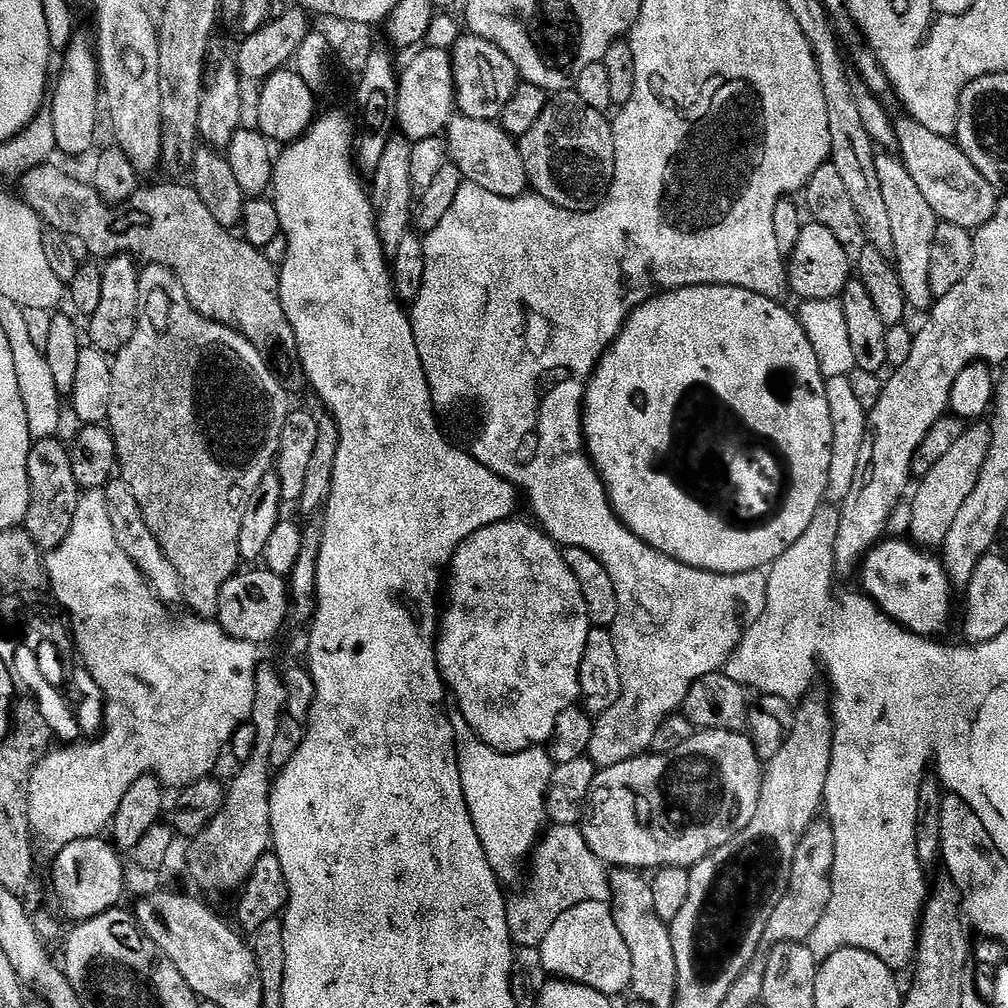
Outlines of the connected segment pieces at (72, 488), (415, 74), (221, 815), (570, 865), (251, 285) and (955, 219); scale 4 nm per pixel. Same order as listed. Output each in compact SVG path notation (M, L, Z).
M55 436L35 441L28 455L28 481L30 506L22 526L28 531L30 538L34 538L40 549L58 548L66 538L66 534L70 534L70 526L74 522L74 510L78 510L78 502L82 495L82 489L74 478L69 445L57 440Z
M427 47L409 67L399 73L399 77L395 127L413 142L441 135L456 108L456 87L449 50Z
M264 664L259 665L255 674L254 707L251 710L250 722L256 730L256 743L250 759L242 764L241 772L232 780L232 785L227 785L224 793L224 805L218 810L218 818L202 830L202 834L191 837L187 875L192 875L192 880L204 892L232 892L243 888L254 866L258 866L258 858L270 851L272 842L272 827L270 826L270 794L274 779L270 762L271 745L275 741L278 725L287 709L286 688L281 673Z
M552 824L549 832L539 837L532 849L528 889L508 900L508 925L510 938L517 949L539 949L541 942L550 934L550 926L574 906L582 902L609 903L612 898L609 869L586 846L586 838L575 824Z
M52 162L39 164L23 173L18 180L20 199L25 200L40 215L47 227L58 230L66 237L82 238L82 246L86 246L89 257L131 256L137 262L169 268L178 282L182 282L182 290L186 290L186 298L190 298L190 306L194 306L198 314L243 332L244 337L257 346L276 344L283 336L291 337L292 327L282 322L284 311L280 305L280 274L277 265L272 265L261 249L246 243L235 231L219 225L191 183L168 182L172 184L156 184L153 188L140 186L130 199L113 206L96 193L87 179L79 180L54 165Z
M897 119L894 124L898 137L898 154L906 170L910 170L910 178L914 178L914 183L926 198L930 210L934 210L937 221L969 230L975 230L990 222L990 218L994 218L998 203L996 185L982 178L974 162L966 158L955 139L934 134L934 130L926 130L926 126L922 126L917 120L903 119Z

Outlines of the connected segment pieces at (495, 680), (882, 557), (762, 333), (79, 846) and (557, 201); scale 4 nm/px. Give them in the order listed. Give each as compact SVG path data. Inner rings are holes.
M520 518L503 520L501 524L491 524L474 533L464 541L452 555L452 562L446 572L446 596L448 592L448 609L443 609L438 620L438 635L436 638L436 661L440 667L440 677L444 679L447 691L456 695L459 715L463 716L465 725L474 730L474 734L486 746L506 754L532 752L536 747L547 745L554 734L554 726L558 722L558 714L562 710L573 707L581 699L580 667L586 654L588 634L594 625L588 614L588 603L582 598L582 590L578 578L566 566L561 545L557 544L547 532L531 523L523 524Z
M885 538L880 541L876 547L871 548L867 556L862 561L862 567L859 569L858 576L864 579L864 588L862 588L863 595L869 596L871 600L881 608L884 613L892 620L896 620L903 628L907 628L908 631L914 633L915 636L927 636L929 638L939 637L939 632L944 632L948 628L948 623L952 620L952 592L954 593L954 586L948 580L948 575L944 569L943 563L939 559L936 560L931 551L925 550L904 538Z
M695 284L689 288L679 288L673 292L662 292L658 296L651 296L644 304L639 304L632 313L628 315L628 320L622 326L622 330L616 336L616 341L609 346L596 364L592 377L588 380L588 389L584 395L584 443L588 449L588 454L592 458L592 465L604 480L604 488L608 491L608 500L612 504L612 509L616 511L616 517L624 523L635 536L642 538L642 542L649 544L654 550L674 558L691 568L697 568L703 572L717 572L718 574L742 574L743 572L759 572L767 569L802 534L806 531L806 526L814 519L814 514L818 514L821 504L825 503L828 495L828 475L830 474L830 454L832 453L832 423L830 422L830 406L826 402L826 377L818 366L818 357L814 354L814 346L810 346L810 338L806 338L804 327L800 325L799 319L792 316L784 309L785 305L778 300L771 300L762 294L754 294L750 290L735 288L729 284Z
M93 838L70 842L61 852L55 853L52 864L52 888L60 899L59 911L72 922L89 920L109 912L126 896L124 863L121 853L107 839Z
M574 90L555 93L549 99L546 110L542 110L538 122L534 122L534 126L530 126L530 130L526 130L526 134L519 137L518 143L522 163L526 165L528 183L535 195L571 212L589 211L607 196L616 169L612 120L605 113L586 106L586 102L582 102L582 98L578 98Z

